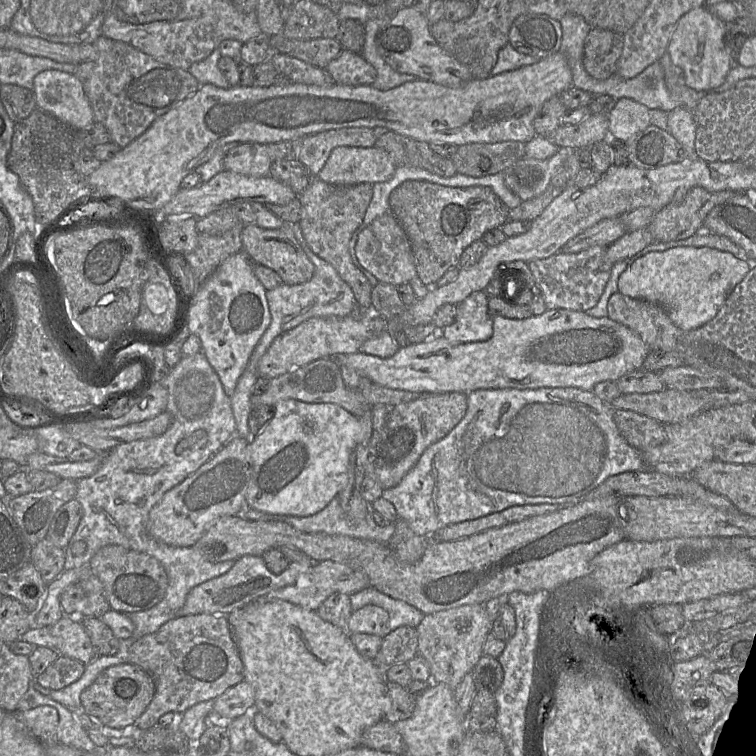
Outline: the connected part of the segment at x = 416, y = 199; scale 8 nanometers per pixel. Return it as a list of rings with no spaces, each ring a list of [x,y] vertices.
[[[406,180],[395,187],[389,195],[389,212],[399,221],[405,231],[415,259],[416,271],[427,287],[436,282],[453,267],[459,267],[462,252],[483,234],[494,228],[501,228],[509,221],[509,210],[499,196],[487,186],[450,187],[424,180]]]

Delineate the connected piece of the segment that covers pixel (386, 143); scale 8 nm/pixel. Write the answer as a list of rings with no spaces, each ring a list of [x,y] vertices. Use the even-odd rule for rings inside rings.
[[[394,131],[378,135],[374,146],[385,150],[396,167],[422,168],[442,177],[451,177],[457,173],[453,161],[436,154],[427,142]]]

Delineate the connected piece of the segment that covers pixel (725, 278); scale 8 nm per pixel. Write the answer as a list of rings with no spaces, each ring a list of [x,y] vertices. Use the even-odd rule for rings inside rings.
[[[679,246],[664,251],[651,251],[633,260],[621,273],[618,292],[659,305],[678,328],[689,331],[717,315],[751,266],[750,261],[708,247]]]

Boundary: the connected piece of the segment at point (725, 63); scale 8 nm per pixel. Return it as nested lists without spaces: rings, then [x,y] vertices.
[[[705,6],[684,14],[676,24],[669,41],[667,54],[682,73],[684,83],[696,91],[705,91],[722,85],[735,63],[733,54],[725,44],[726,23]]]

